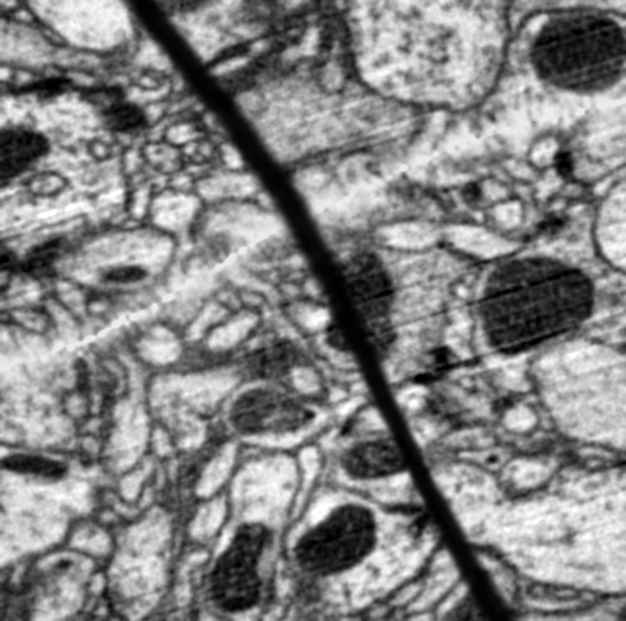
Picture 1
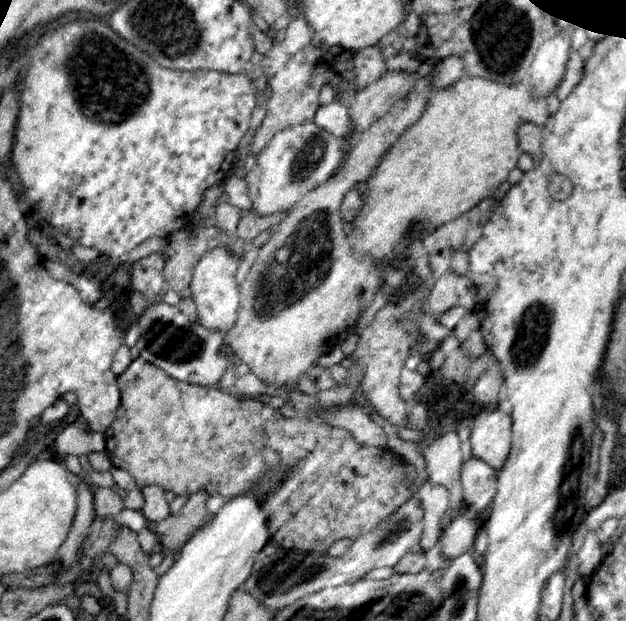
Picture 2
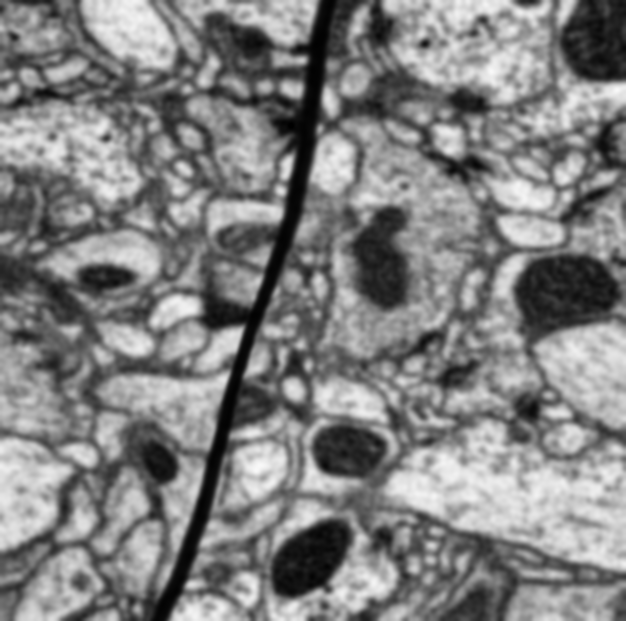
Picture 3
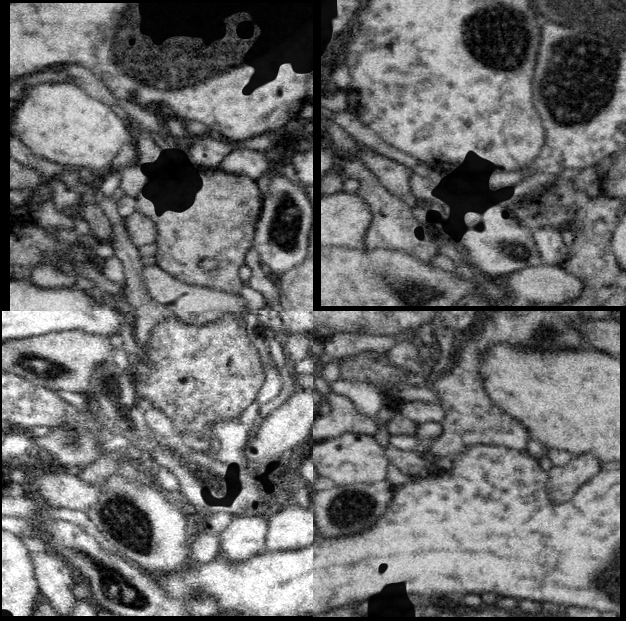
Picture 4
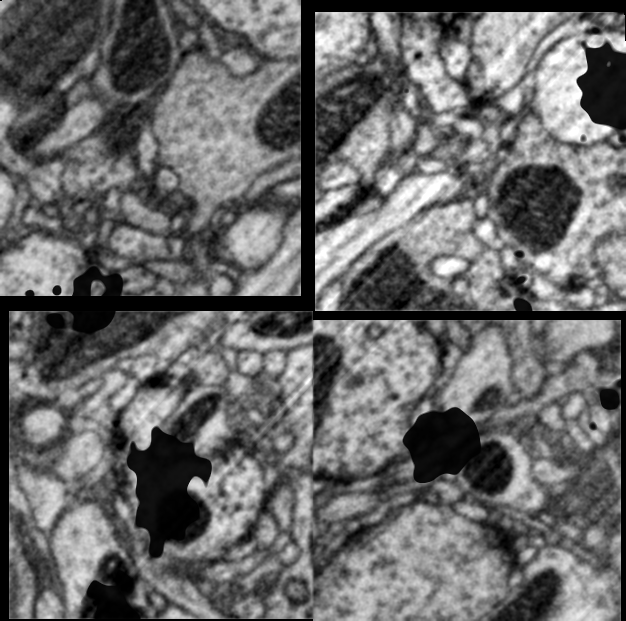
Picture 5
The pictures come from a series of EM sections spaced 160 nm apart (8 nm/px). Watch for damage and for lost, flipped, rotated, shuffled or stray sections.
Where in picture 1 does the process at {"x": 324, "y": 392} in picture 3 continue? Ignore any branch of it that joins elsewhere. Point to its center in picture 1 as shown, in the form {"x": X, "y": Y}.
{"x": 372, "y": 418}

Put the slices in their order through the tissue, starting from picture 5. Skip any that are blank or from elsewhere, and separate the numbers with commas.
5, 1, 3, 4, 2

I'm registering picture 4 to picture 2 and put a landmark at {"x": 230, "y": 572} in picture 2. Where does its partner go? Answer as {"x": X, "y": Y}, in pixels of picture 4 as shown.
{"x": 84, "y": 326}

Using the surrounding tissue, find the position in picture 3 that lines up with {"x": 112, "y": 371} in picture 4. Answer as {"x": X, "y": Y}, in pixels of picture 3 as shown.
{"x": 137, "y": 279}

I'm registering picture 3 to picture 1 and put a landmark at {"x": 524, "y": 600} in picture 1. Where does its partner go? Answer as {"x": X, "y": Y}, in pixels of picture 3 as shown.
{"x": 565, "y": 579}

